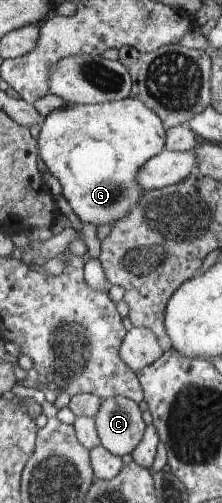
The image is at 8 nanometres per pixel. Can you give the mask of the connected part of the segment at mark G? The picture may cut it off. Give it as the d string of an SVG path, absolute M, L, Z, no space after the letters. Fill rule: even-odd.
M126 98L104 104L69 104L45 118L38 139L40 155L47 169L62 187L62 194L83 223L113 224L126 217L142 195L136 175L151 157L163 151L166 130L158 116L136 99Z

